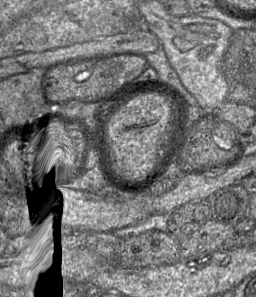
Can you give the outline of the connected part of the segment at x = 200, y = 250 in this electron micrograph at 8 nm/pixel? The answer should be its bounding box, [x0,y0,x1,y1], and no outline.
[179,221,236,260]

